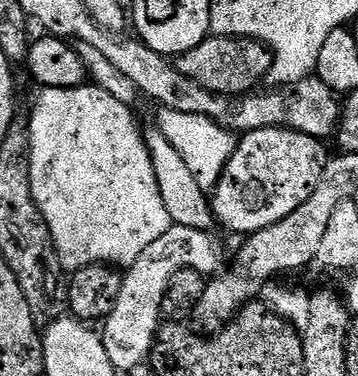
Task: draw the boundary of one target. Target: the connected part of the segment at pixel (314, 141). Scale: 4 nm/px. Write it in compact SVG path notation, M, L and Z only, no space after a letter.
M256 129L252 133L245 133L239 138L236 150L224 174L215 189L211 190L212 215L232 233L247 235L257 233L274 223L278 219L286 219L290 211L298 211L310 195L314 195L314 187L318 187L318 179L322 179L322 171L330 159L330 153L324 150L325 142L319 137L311 137L293 129Z

